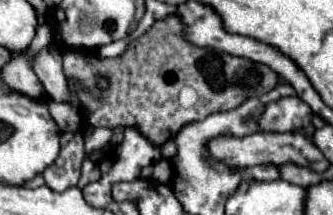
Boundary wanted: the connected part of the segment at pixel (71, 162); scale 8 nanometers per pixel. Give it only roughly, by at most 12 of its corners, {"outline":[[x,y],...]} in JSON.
{"outline":[[81,132],[61,136],[59,158],[43,172],[55,192],[75,186],[85,152]]}

